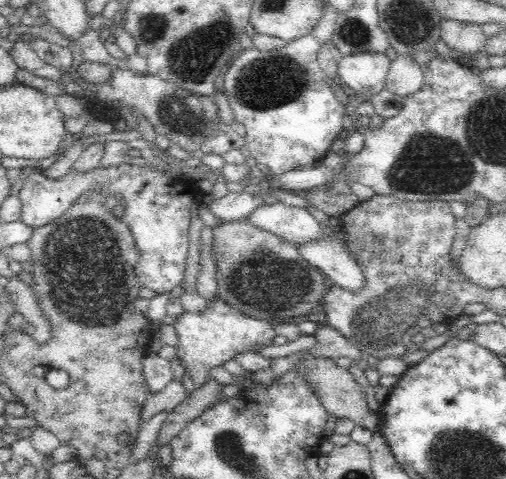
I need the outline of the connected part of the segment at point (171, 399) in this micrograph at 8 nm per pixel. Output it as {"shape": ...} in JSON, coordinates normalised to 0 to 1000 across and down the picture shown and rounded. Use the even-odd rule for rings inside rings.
{"shape":[[[342,789],[320,816],[310,823],[294,823],[289,831],[279,858],[277,887],[312,858],[338,860],[348,846],[370,829],[372,820],[368,820],[360,793]]]}

